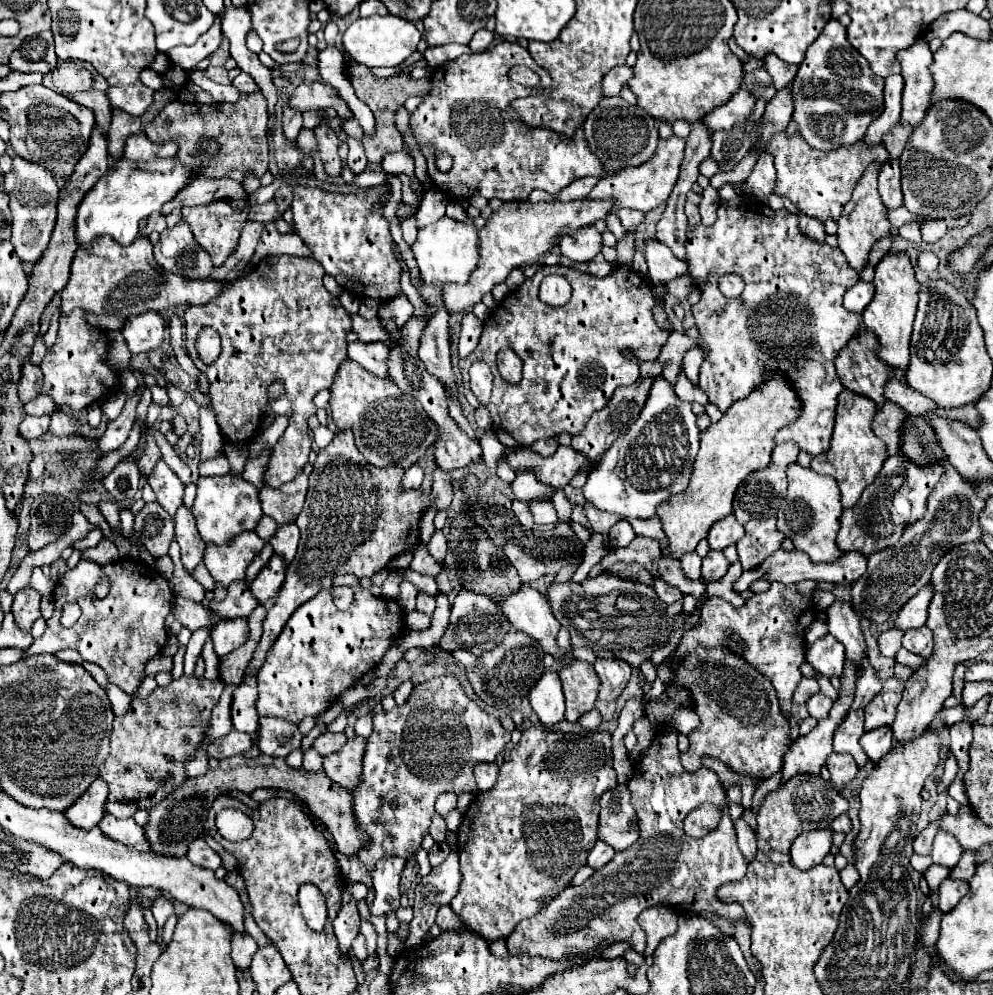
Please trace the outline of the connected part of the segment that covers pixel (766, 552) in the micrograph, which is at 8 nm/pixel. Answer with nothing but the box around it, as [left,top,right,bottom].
[736,517,784,569]

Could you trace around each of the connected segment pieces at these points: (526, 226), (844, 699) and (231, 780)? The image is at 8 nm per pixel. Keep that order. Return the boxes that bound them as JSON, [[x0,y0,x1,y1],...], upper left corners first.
[[442,199,614,313],[782,663,858,783],[144,755,358,857]]

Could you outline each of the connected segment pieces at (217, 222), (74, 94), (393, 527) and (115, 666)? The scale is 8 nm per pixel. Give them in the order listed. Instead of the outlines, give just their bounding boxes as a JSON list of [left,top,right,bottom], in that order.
[[182,199,250,265],[50,61,110,127],[244,431,432,679],[22,559,174,695]]

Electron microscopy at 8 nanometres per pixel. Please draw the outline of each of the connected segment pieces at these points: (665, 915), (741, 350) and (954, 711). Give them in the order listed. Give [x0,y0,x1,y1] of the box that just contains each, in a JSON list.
[[638,903,676,957],[686,195,862,457],[938,707,964,725]]

